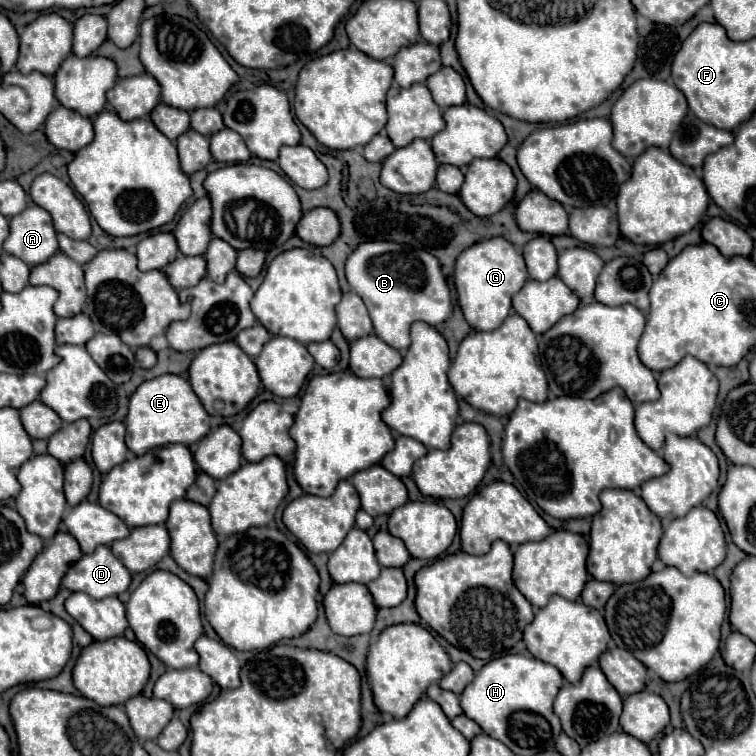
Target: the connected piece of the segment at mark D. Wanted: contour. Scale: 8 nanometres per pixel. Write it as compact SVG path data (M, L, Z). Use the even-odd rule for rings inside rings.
M98 546L94 554L84 554L62 578L62 586L72 592L84 592L94 600L118 596L128 590L132 574L112 554L110 546Z

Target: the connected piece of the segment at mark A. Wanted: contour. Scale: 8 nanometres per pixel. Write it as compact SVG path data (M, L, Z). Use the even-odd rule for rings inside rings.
M30 204L24 212L10 218L10 234L4 240L4 250L28 266L46 262L58 252L56 230L50 212Z

